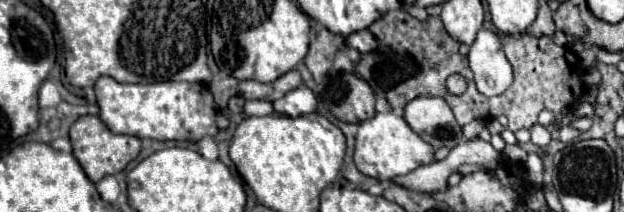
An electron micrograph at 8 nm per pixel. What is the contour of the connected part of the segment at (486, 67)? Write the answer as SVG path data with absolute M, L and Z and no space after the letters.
M480 29L476 41L470 47L468 61L480 93L500 95L512 85L512 65L504 57L496 33Z

